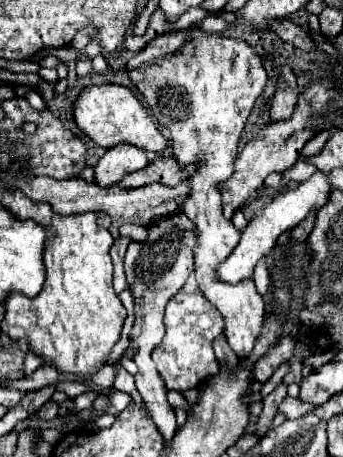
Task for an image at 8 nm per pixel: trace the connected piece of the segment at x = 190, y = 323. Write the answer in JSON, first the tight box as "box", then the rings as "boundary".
{"box":[152,291,224,393],"boundary":[[[200,291],[176,293],[166,305],[164,325],[166,325],[166,335],[160,341],[160,345],[154,349],[152,359],[168,391],[182,393],[186,389],[198,387],[206,377],[216,375],[220,371],[218,361],[214,357],[212,341],[224,331],[224,319],[218,313],[218,309],[210,301],[206,301],[206,297]]]}

